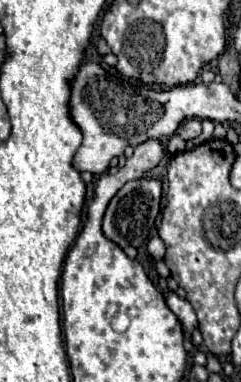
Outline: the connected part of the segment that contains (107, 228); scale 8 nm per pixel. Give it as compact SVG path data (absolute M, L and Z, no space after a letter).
M140 178L140 180L132 180L124 184L106 208L106 214L102 220L104 236L112 240L114 244L118 244L120 248L126 248L126 246L140 248L142 244L146 244L150 230L154 228L156 216L160 212L160 200L162 200L162 182L160 180Z

